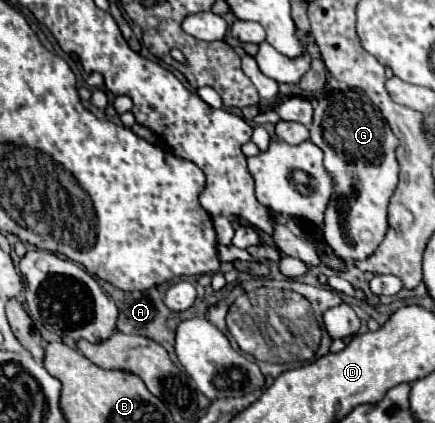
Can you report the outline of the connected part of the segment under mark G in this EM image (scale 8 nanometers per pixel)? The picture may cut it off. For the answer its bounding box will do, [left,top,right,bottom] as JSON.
[311,90,399,260]

